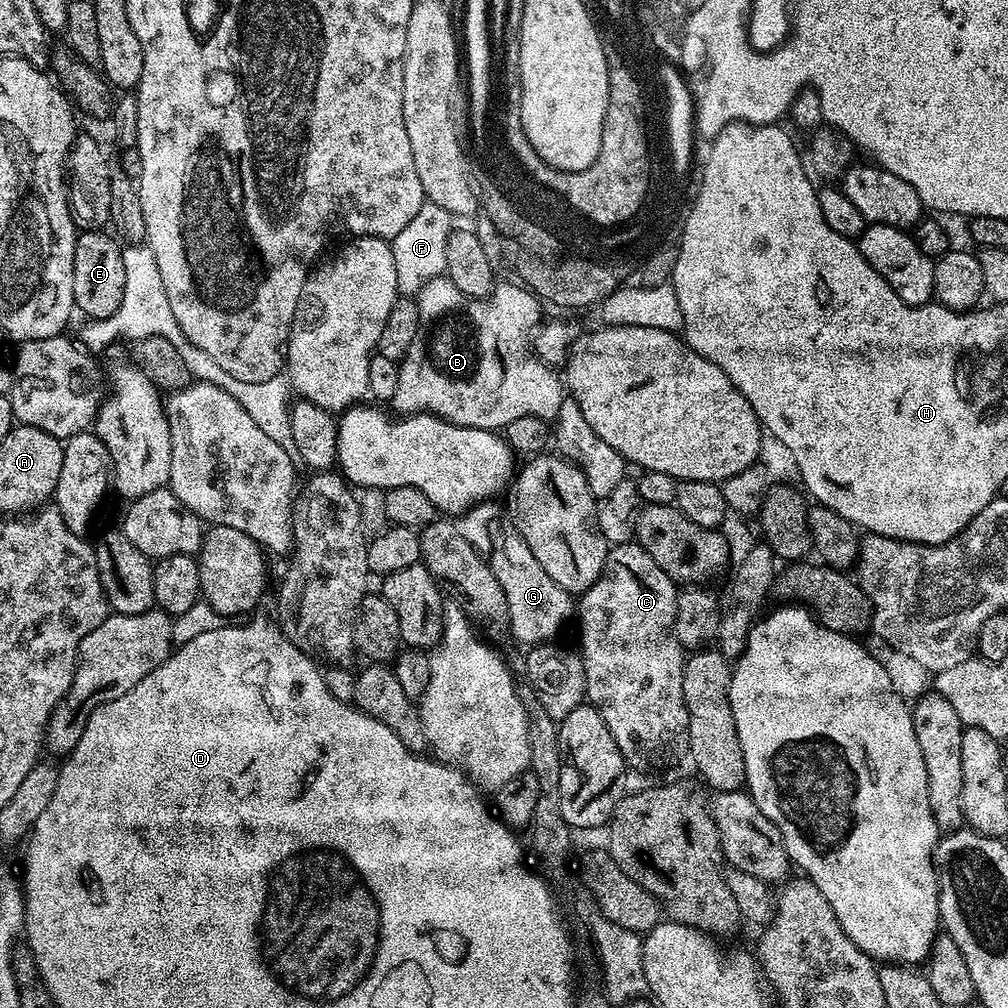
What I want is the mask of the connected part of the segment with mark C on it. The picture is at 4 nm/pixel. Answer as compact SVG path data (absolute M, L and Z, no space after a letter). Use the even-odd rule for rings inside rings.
M618 544L609 547L608 557L604 563L602 574L579 597L578 600L578 620L580 616L580 648L579 655L584 662L584 673L586 674L586 700L592 707L597 708L602 714L602 722L614 734L614 742L618 742L618 750L622 750L622 758L629 769L637 768L640 772L660 772L663 768L672 768L680 759L685 759L688 752L688 711L684 701L684 691L682 690L682 674L684 673L684 661L686 659L685 649L680 647L676 641L676 597L678 595L678 585L676 581L670 579L664 573L662 566L646 554L646 550L639 544Z

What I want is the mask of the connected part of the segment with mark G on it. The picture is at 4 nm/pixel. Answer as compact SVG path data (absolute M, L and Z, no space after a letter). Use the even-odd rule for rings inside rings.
M496 502L476 504L473 508L468 508L465 512L460 513L455 525L458 534L462 534L462 538L466 538L466 542L470 542L476 547L478 554L490 566L494 578L498 578L498 586L502 586L502 594L506 594L506 606L508 607L506 624L507 627L512 627L513 634L524 643L524 646L535 646L555 641L559 637L556 635L567 626L568 619L571 616L573 619L573 593L558 586L558 582L554 582L554 578L550 578L550 574L546 574L546 570L542 570L538 558L534 558L530 546L526 546L522 534L518 534L518 530L506 515L505 509L501 505L499 508Z

